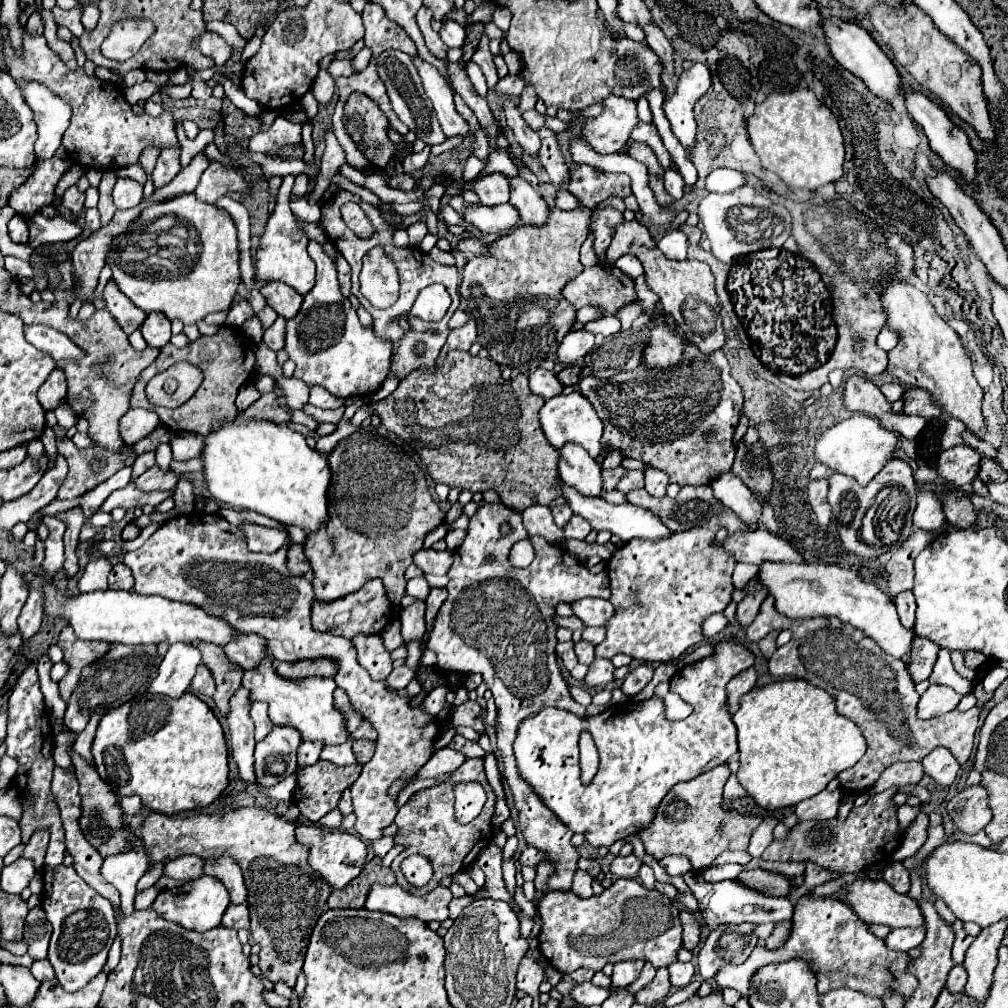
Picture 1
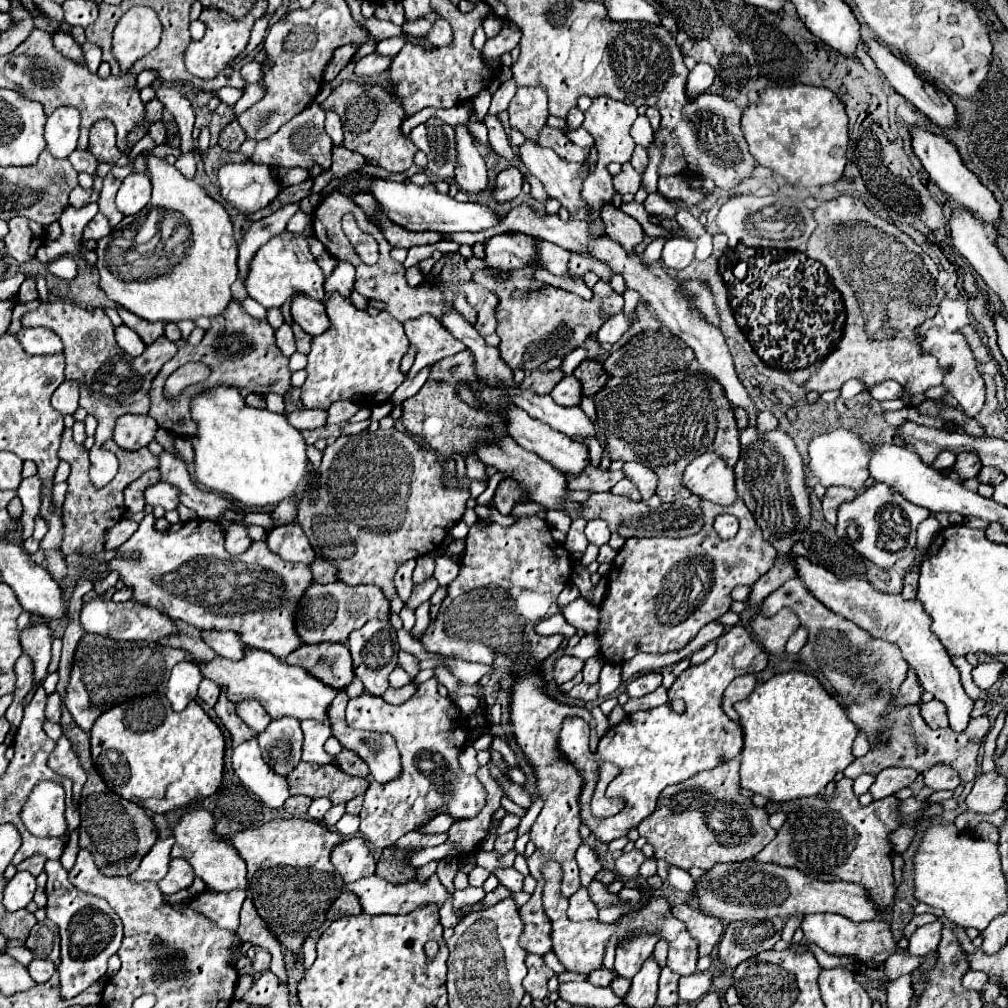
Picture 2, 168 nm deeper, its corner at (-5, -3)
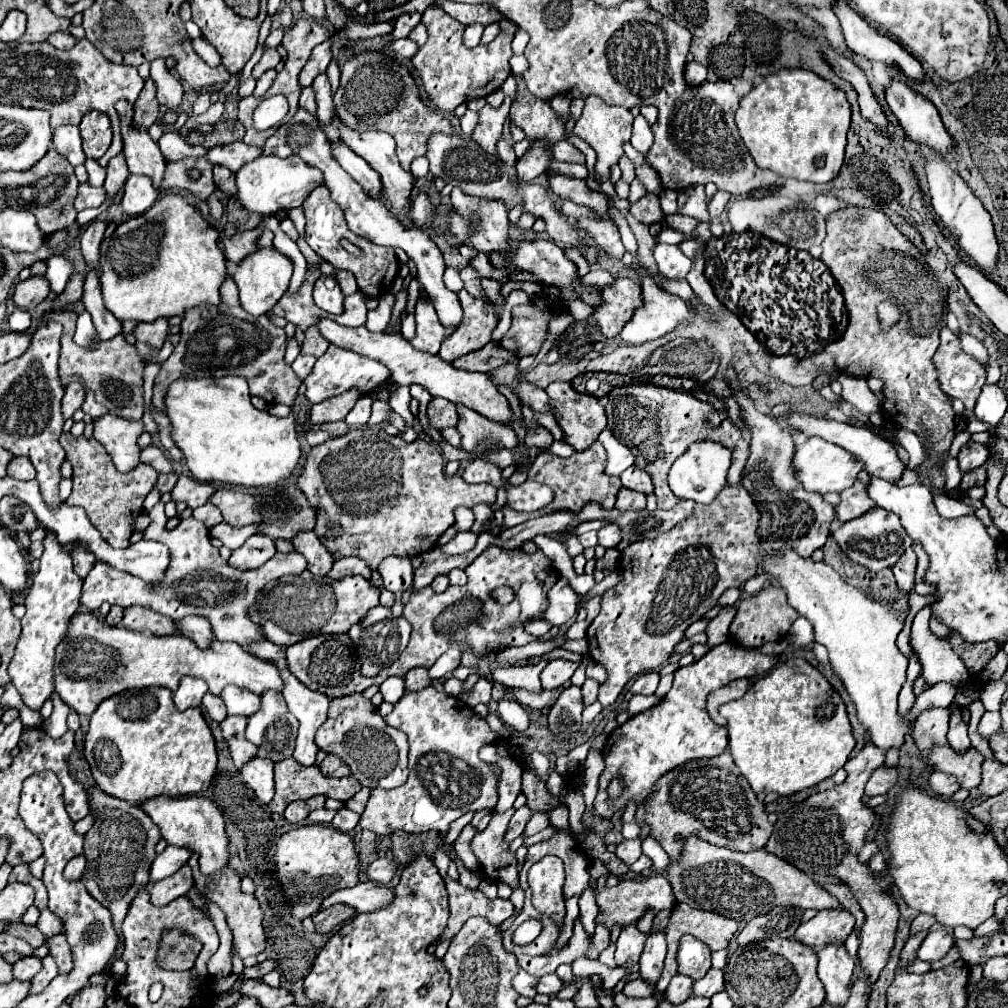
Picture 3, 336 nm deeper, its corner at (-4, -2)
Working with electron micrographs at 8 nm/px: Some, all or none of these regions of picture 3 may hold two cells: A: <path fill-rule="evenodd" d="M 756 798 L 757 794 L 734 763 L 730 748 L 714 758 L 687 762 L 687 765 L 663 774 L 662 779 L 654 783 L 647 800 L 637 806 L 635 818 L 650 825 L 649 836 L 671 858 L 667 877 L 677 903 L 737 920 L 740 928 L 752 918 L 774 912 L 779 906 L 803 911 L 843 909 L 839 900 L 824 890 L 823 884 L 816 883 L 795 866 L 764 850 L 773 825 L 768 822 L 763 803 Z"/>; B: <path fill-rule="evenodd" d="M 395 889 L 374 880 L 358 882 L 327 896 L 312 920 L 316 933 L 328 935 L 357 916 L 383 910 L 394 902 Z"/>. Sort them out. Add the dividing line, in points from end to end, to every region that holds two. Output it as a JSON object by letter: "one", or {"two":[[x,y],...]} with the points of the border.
{"A":{"two":[[763,849],[737,851],[713,845],[692,835],[683,845],[681,856],[671,861]]},"B":{"two":[[320,908],[340,902],[350,905],[356,913]]}}

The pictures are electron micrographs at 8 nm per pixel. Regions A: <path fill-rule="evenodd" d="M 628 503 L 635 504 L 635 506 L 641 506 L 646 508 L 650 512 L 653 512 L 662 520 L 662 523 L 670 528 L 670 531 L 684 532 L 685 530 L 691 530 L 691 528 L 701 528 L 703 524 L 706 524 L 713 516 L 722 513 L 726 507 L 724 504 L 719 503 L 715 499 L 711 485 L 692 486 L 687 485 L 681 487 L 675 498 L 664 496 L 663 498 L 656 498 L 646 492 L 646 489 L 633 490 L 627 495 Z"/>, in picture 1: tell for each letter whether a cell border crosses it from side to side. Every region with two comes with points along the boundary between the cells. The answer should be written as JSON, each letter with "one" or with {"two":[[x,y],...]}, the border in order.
{"A":"one"}

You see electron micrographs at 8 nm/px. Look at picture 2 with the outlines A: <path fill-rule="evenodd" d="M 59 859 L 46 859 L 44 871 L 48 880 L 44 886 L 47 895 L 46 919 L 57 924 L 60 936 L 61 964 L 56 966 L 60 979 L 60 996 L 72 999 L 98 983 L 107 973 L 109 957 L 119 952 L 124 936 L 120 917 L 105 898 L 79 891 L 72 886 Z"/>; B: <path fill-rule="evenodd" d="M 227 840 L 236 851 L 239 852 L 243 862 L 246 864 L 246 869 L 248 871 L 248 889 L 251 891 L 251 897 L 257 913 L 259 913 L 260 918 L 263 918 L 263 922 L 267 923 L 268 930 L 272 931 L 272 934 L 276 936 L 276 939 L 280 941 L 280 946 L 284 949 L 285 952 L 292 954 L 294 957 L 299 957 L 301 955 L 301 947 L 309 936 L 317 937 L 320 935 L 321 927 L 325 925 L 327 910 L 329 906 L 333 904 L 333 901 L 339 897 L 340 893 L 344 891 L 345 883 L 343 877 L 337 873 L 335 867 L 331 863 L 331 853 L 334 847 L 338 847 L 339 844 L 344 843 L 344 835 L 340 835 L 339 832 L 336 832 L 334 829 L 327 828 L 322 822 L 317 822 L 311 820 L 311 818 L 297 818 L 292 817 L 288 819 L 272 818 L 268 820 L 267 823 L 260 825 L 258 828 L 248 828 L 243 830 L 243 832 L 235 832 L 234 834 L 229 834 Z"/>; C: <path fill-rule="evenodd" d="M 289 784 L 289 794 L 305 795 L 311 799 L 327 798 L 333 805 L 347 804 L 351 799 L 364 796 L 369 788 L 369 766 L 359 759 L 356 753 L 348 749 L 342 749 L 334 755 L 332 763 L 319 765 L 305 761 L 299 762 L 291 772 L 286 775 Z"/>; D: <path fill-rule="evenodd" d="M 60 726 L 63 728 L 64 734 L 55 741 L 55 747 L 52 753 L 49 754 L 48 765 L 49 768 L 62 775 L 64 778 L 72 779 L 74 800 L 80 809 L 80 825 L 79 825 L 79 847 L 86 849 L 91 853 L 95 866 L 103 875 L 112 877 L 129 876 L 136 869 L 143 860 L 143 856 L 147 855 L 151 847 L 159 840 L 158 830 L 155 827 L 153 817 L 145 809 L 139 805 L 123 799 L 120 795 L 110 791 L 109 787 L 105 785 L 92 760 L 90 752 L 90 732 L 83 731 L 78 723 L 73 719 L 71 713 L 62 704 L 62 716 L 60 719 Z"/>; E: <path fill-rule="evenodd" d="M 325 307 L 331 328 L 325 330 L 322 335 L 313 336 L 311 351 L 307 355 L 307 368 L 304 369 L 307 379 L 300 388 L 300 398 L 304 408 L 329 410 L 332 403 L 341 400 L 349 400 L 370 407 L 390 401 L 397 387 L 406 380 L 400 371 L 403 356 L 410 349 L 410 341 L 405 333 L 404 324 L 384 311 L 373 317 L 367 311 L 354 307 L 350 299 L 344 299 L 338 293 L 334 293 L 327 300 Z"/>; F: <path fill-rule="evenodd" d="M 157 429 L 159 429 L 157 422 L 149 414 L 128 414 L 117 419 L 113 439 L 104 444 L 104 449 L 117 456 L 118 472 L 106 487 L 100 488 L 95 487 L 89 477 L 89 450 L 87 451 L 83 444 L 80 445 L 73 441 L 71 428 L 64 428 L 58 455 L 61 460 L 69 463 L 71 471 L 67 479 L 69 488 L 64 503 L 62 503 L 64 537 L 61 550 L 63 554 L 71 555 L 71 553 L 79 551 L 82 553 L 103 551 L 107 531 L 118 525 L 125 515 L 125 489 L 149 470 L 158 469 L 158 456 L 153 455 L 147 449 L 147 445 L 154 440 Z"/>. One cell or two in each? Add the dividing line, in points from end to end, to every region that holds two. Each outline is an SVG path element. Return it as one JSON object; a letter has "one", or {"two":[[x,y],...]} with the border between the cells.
{"A":"one","B":"one","C":{"two":[[331,763],[348,774],[368,779]]},"D":{"two":[[64,733],[70,741],[72,750],[76,754],[85,773],[78,804]]},"E":"one","F":{"two":[[113,439],[124,450],[136,450],[142,446],[146,447]]}}

